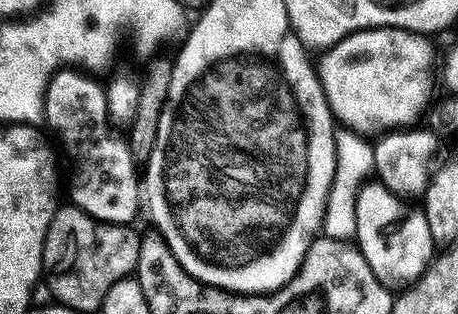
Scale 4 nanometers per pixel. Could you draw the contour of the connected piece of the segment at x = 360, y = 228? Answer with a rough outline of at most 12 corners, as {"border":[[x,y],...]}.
{"border":[[381,181],[356,197],[357,250],[394,289],[436,254],[423,208]]}

